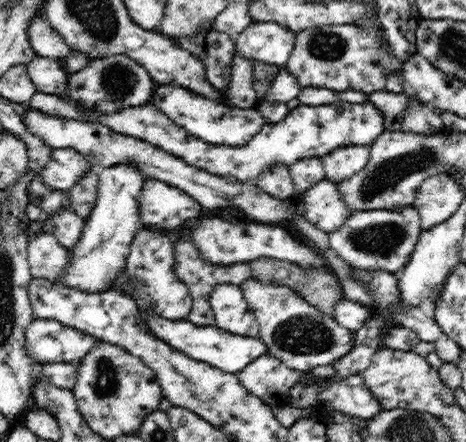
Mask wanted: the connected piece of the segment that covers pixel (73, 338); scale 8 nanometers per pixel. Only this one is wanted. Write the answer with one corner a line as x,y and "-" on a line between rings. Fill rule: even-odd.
35,318
26,329
27,353
39,364
72,363
101,341
53,319

